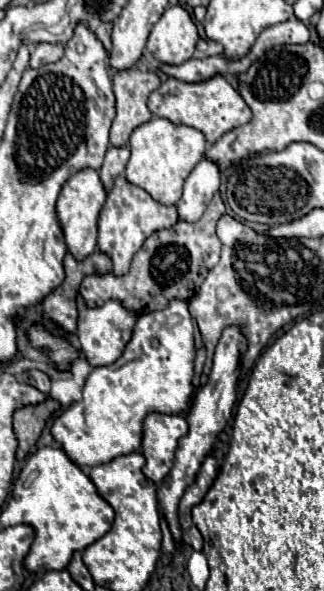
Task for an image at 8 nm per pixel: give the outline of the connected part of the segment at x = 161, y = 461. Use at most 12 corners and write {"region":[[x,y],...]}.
{"region":[[149,413],[141,453],[145,477],[161,483],[171,471],[181,415]]}

